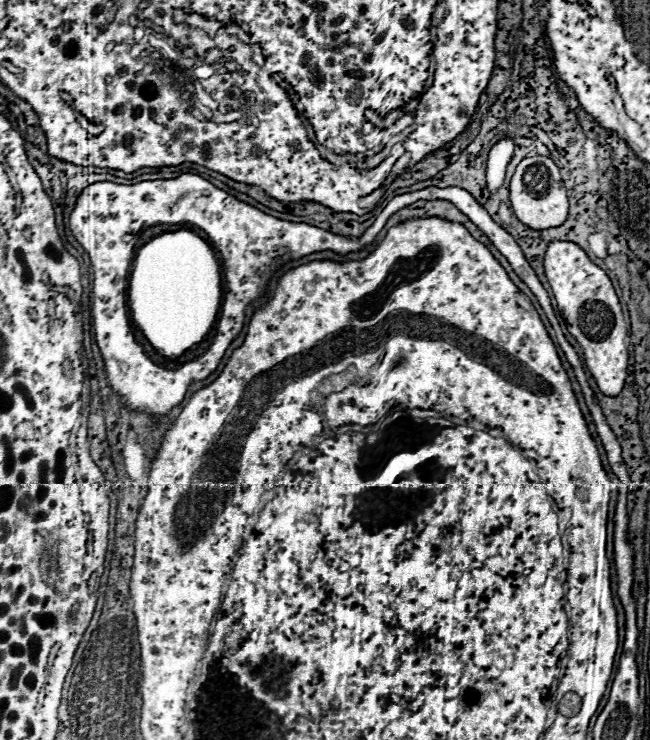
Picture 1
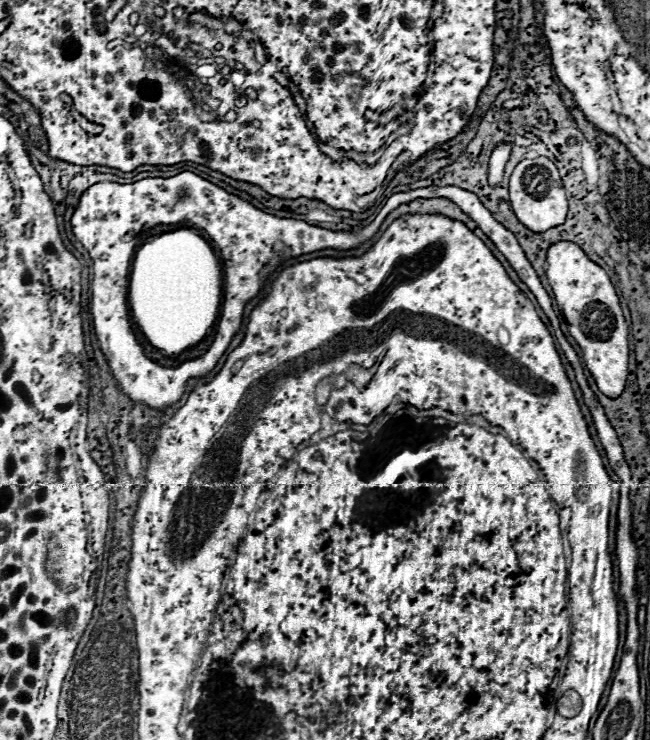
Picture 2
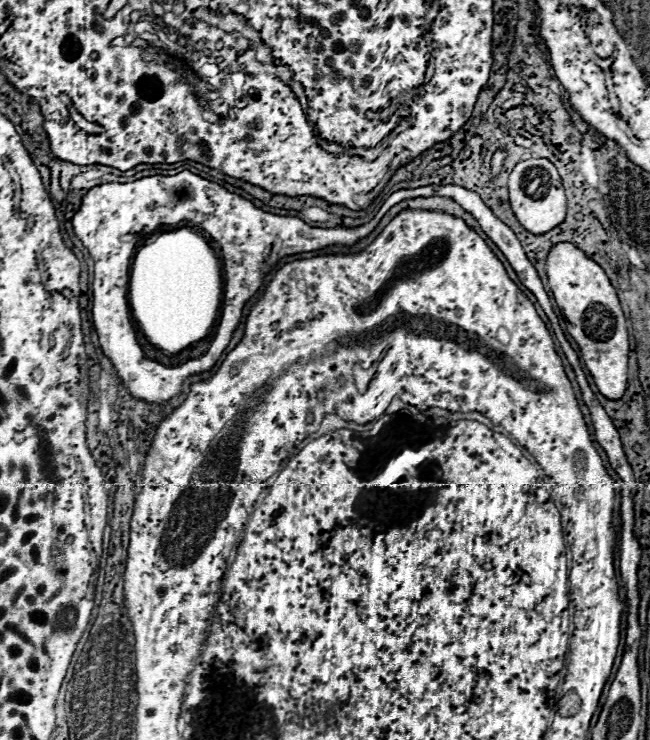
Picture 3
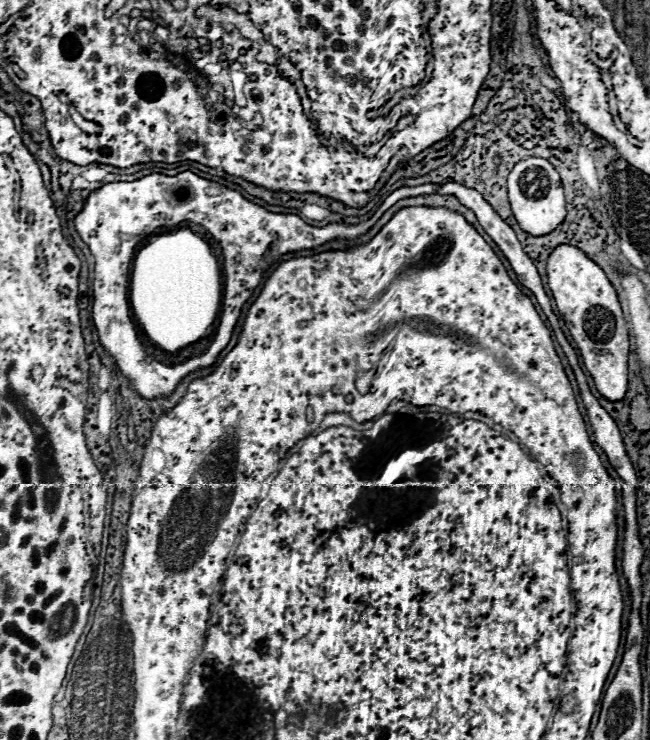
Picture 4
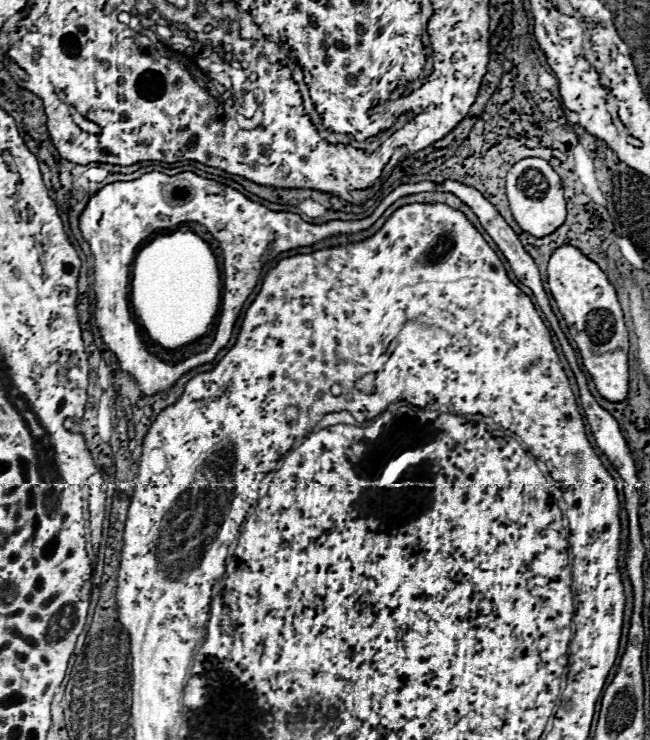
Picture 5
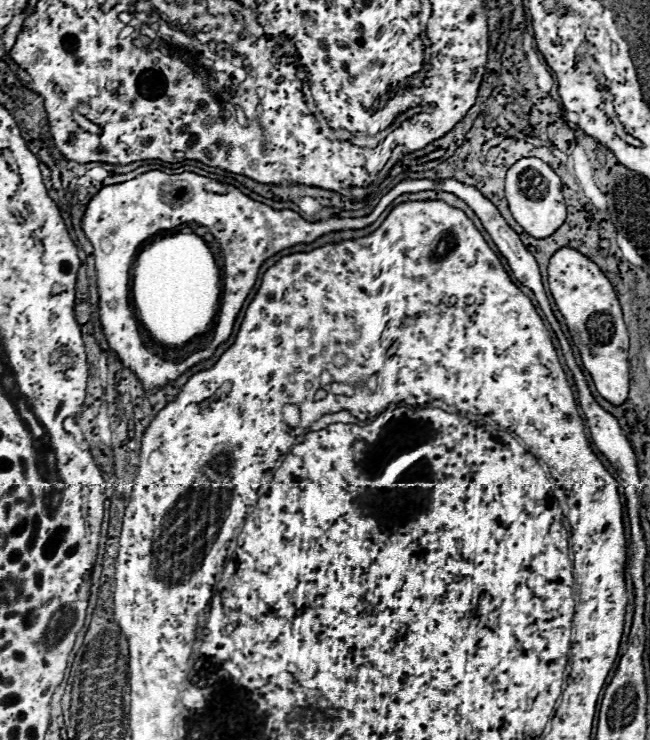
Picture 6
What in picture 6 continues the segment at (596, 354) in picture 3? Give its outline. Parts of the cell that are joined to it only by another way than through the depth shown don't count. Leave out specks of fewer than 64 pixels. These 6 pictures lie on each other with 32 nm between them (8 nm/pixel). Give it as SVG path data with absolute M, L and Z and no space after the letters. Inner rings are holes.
M560 248L548 266L548 288L562 312L566 326L580 350L582 364L590 372L596 390L614 406L628 398L628 328L610 280L584 254L572 248Z

